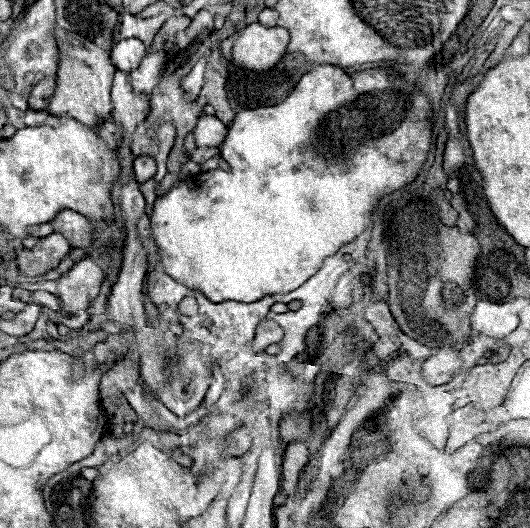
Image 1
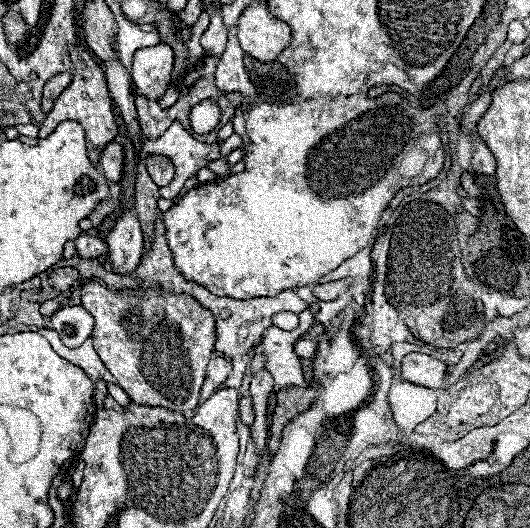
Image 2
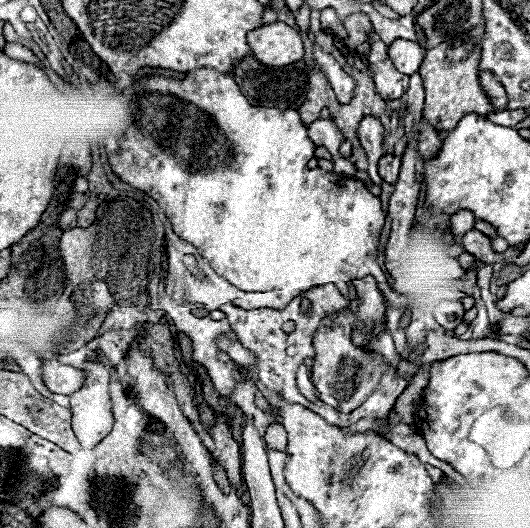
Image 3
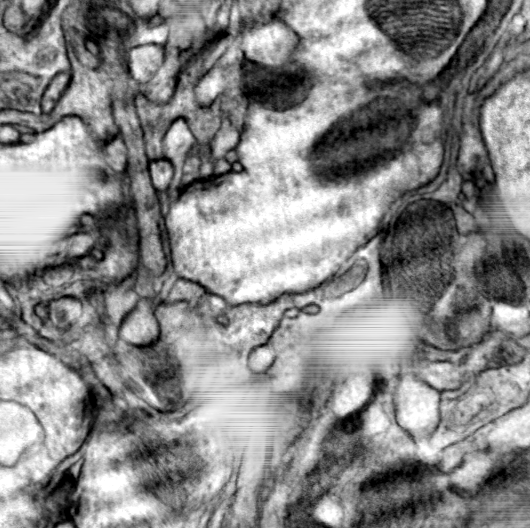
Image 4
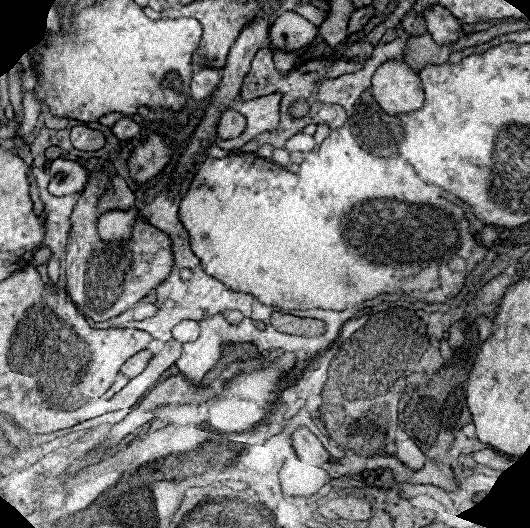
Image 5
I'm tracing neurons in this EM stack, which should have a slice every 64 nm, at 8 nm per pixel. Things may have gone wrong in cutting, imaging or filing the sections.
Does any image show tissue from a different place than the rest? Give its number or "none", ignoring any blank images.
none

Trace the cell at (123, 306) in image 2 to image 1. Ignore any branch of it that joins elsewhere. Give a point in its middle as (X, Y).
(187, 379)

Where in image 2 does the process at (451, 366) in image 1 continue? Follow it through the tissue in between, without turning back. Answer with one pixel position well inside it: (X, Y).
(419, 369)

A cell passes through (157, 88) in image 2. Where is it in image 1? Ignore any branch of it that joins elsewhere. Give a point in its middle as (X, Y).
(126, 56)

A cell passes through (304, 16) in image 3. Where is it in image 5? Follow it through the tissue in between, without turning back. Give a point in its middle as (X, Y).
(424, 51)

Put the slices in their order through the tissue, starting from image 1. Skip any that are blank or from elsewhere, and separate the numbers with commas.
1, 3, 4, 5, 2

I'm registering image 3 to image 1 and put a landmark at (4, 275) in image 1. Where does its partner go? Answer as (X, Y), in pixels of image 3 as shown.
(490, 282)

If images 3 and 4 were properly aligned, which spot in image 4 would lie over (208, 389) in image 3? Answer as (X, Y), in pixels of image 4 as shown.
(301, 386)

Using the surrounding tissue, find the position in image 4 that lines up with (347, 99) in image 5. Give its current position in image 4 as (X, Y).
(234, 79)

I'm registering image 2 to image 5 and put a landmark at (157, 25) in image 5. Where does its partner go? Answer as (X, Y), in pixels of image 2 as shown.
(41, 145)

